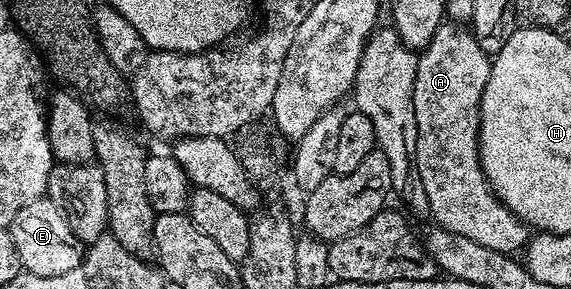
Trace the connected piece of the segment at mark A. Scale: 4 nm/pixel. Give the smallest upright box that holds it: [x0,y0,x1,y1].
[411,21,529,255]

